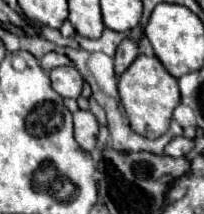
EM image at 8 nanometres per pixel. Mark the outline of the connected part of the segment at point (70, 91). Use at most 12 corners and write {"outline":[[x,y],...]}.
{"outline":[[73,66],[53,68],[51,86],[63,98],[81,94],[83,78]]}

